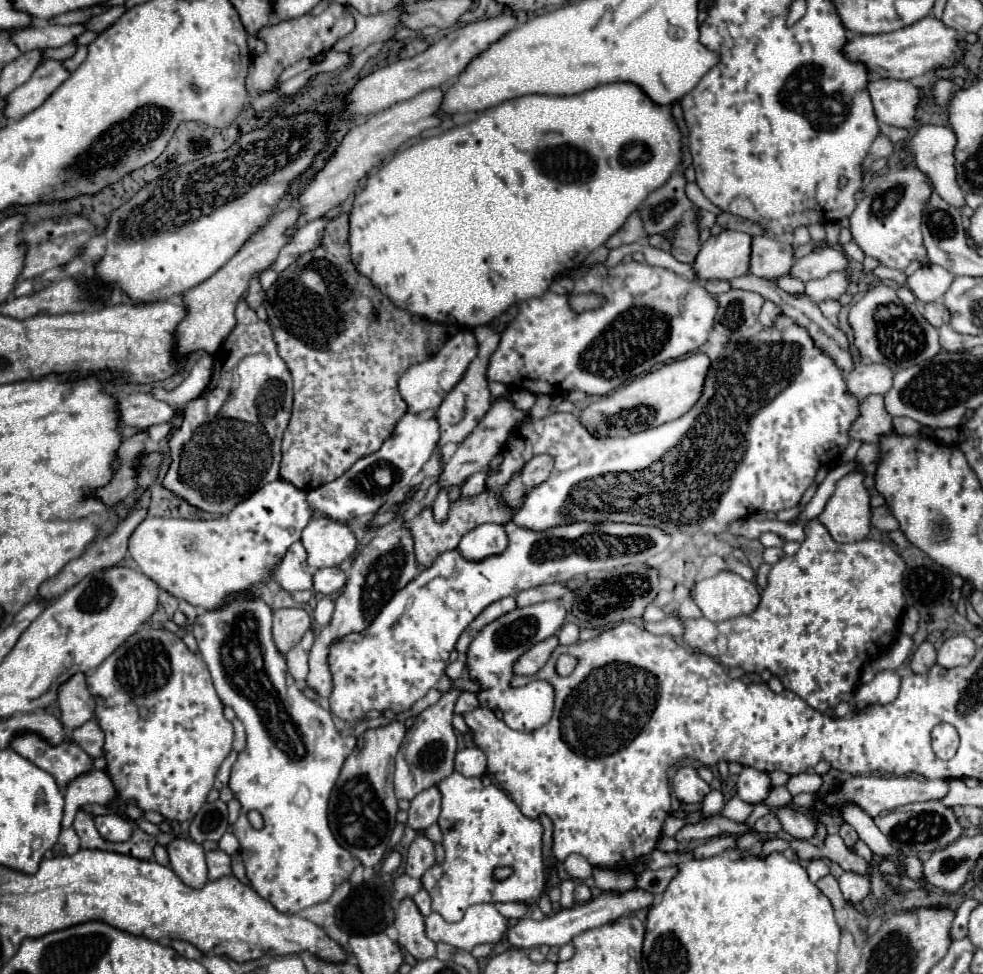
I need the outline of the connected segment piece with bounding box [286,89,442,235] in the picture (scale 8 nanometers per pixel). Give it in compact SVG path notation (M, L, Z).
M428 89L428 91L422 91L420 95L416 95L414 99L396 103L390 109L384 109L384 111L368 117L364 123L354 125L350 129L350 133L346 133L346 137L342 139L342 143L336 147L336 151L328 157L326 165L318 173L314 173L314 177L302 187L302 191L298 195L300 217L298 217L298 223L294 227L290 227L290 231L286 231L286 235L294 235L304 223L318 219L326 211L344 203L346 197L358 185L358 181L362 177L366 177L366 173L374 165L378 165L382 159L392 155L394 149L398 149L408 139L418 137L424 129L438 125L440 117L436 113L438 113L440 101L442 101L442 89Z

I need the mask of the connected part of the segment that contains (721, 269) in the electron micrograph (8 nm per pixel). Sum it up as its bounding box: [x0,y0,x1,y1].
[692,231,750,281]

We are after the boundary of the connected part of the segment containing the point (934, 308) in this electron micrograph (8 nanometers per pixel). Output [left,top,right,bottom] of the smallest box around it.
[924,303,950,327]

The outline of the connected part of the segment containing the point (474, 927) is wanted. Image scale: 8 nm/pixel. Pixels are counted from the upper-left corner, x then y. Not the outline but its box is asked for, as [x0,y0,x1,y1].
[424,903,508,951]

